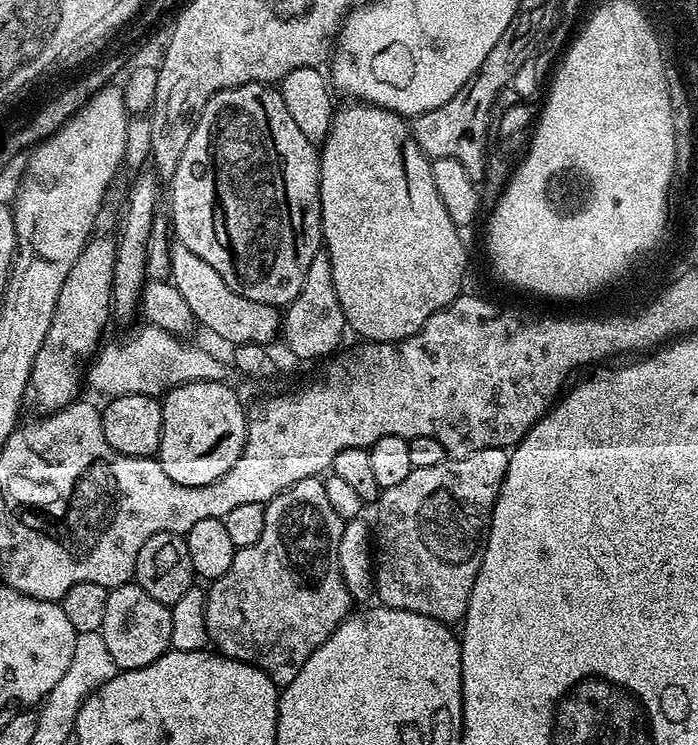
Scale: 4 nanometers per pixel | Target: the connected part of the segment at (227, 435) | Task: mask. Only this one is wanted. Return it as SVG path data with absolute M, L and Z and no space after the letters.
M215 380L214 382L190 382L180 384L163 397L162 407L164 417L162 418L162 438L160 439L160 450L158 459L162 470L170 474L174 482L178 482L187 488L206 486L234 466L244 449L244 443L248 437L248 417L246 408L240 405L236 392L227 388L227 383Z

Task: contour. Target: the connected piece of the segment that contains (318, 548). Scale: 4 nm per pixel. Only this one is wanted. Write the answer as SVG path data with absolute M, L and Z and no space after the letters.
M320 476L302 478L302 482L294 482L286 491L276 493L264 513L266 526L262 529L262 538L258 538L254 546L237 548L230 570L226 570L222 578L211 581L206 592L206 626L211 647L219 655L252 664L277 686L283 686L294 682L298 670L306 666L306 658L310 658L353 611L354 601L346 590L338 562L338 546L346 521L334 514Z

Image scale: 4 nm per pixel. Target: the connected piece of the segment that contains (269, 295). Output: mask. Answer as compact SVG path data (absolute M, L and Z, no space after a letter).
M243 84L237 88L227 88L214 94L206 102L192 125L190 140L186 142L186 150L182 150L182 158L178 162L178 170L174 170L170 181L172 187L172 216L170 228L175 239L182 246L190 246L202 262L214 266L218 274L222 274L222 282L230 286L242 298L250 298L254 302L287 306L302 290L302 282L306 282L306 270L310 270L310 262L314 262L314 254L322 251L322 233L320 231L320 158L317 145L290 118L290 110L286 110L286 102L282 102L279 91L266 84Z

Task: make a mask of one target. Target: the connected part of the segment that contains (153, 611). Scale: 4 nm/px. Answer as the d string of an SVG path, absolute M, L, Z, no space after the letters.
M129 582L109 591L99 634L106 642L106 650L110 650L110 658L114 658L117 669L141 668L150 666L150 662L162 658L172 648L171 621L169 605L158 602L158 598L150 598L139 584Z

